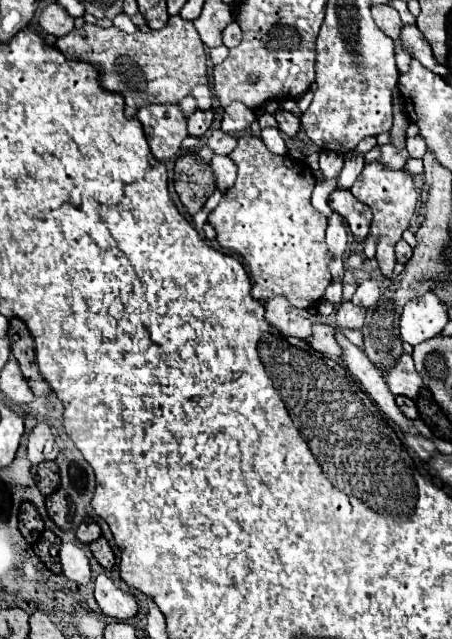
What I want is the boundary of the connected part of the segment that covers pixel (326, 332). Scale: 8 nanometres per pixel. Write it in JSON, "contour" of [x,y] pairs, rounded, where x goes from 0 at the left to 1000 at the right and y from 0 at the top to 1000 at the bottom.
{"contour":[[[697,505],[697,509],[692,509],[692,524],[679,531],[679,537],[684,537],[697,549],[723,556],[728,562],[741,562],[741,565],[754,562],[754,543],[746,540],[746,534],[741,534],[741,527],[737,527],[737,512],[732,512],[732,509]]]}

